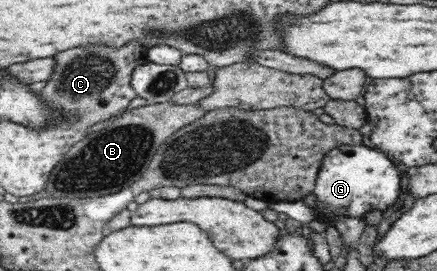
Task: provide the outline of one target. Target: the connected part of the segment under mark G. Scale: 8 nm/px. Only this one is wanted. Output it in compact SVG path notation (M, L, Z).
M364 144L337 145L322 157L317 171L314 194L318 196L318 217L329 221L326 214L364 216L368 208L386 209L400 195L400 171L390 158Z

